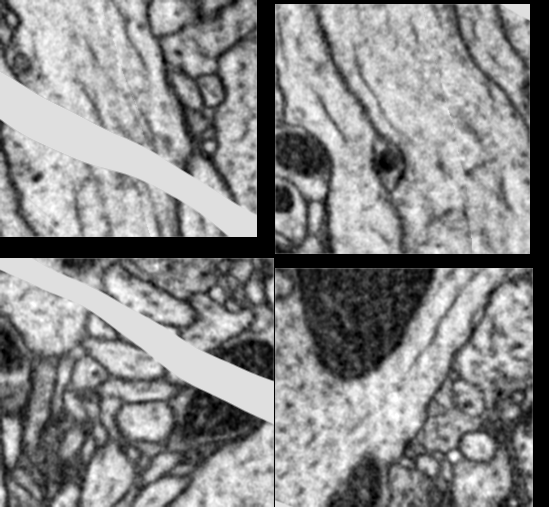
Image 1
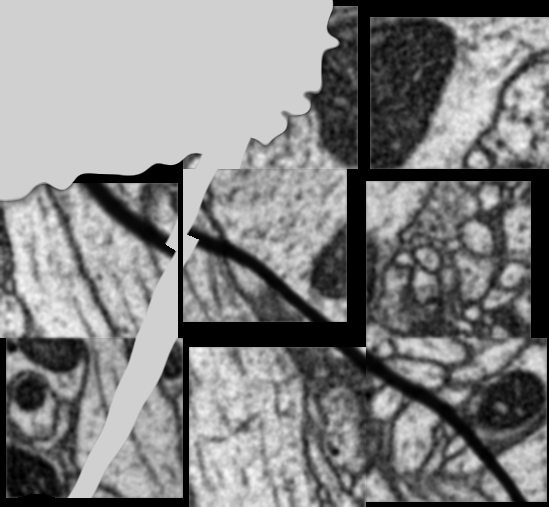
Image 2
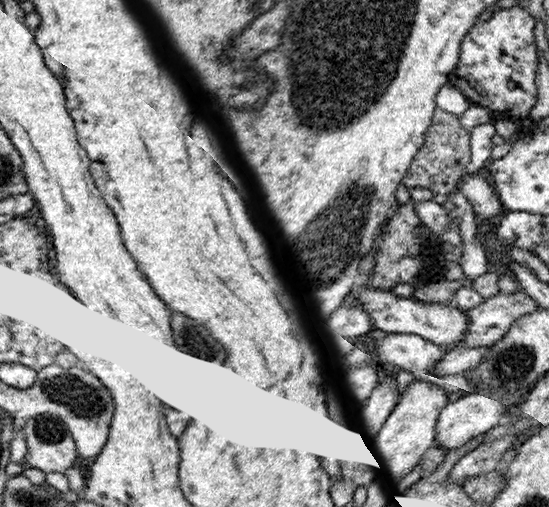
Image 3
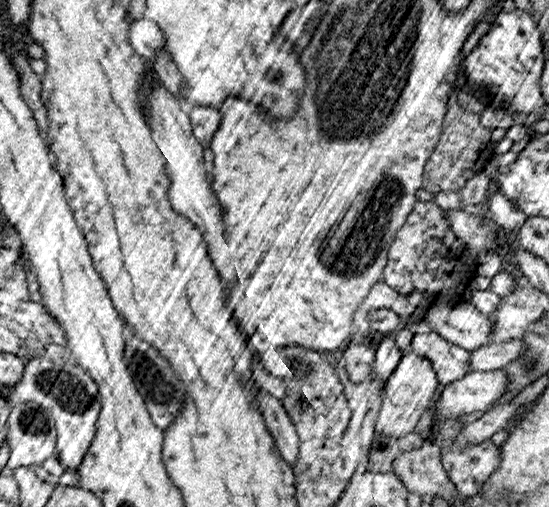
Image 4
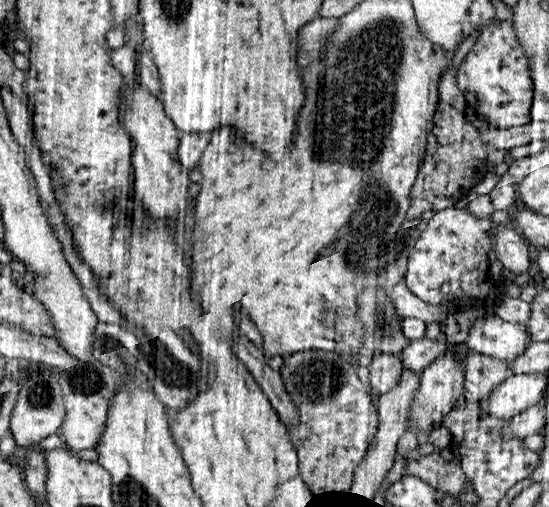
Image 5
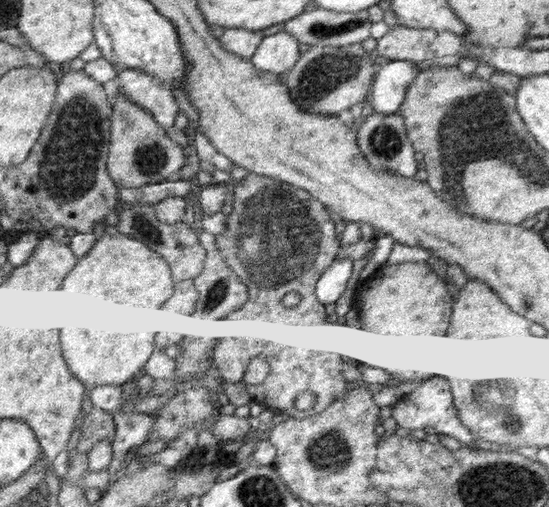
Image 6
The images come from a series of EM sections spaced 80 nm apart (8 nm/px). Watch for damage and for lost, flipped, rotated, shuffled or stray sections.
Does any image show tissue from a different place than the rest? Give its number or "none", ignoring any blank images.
6

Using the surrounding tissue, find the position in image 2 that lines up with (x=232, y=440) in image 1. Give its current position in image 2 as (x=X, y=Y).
(x=511, y=441)

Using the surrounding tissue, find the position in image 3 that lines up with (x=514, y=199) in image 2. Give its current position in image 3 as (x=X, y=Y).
(x=509, y=149)

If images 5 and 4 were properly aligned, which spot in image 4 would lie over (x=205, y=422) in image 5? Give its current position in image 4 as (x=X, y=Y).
(x=197, y=442)

